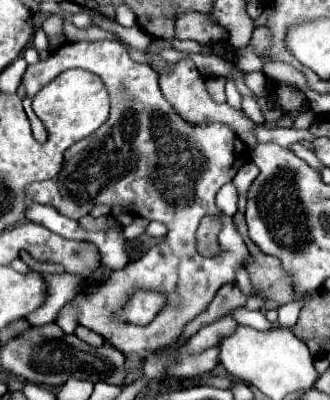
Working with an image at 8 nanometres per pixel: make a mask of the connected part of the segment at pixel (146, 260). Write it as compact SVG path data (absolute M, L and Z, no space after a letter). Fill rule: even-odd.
M83 41L61 45L45 61L27 67L23 75L27 97L35 97L43 85L71 67L81 67L101 77L111 95L111 115L91 137L65 151L63 167L53 181L31 183L25 189L27 201L53 205L59 213L75 219L89 215L95 205L119 205L127 207L131 215L145 217L147 221L161 221L167 227L163 242L150 248L137 261L129 263L123 271L115 271L115 277L91 285L85 293L79 293L73 299L77 307L77 321L81 325L103 335L105 341L125 355L135 353L145 359L149 353L173 345L183 327L209 307L223 285L235 283L237 271L251 259L233 217L225 217L219 241L223 253L209 259L201 257L195 249L195 231L201 217L221 215L215 205L215 195L235 177L239 167L249 161L249 149L237 133L223 123L187 125L163 97L157 73L147 63L131 61L125 45L119 41ZM163 155L167 155L167 197L161 189L163 185L157 185ZM139 289L163 293L167 299L159 319L147 327L115 319L115 311L119 311Z

